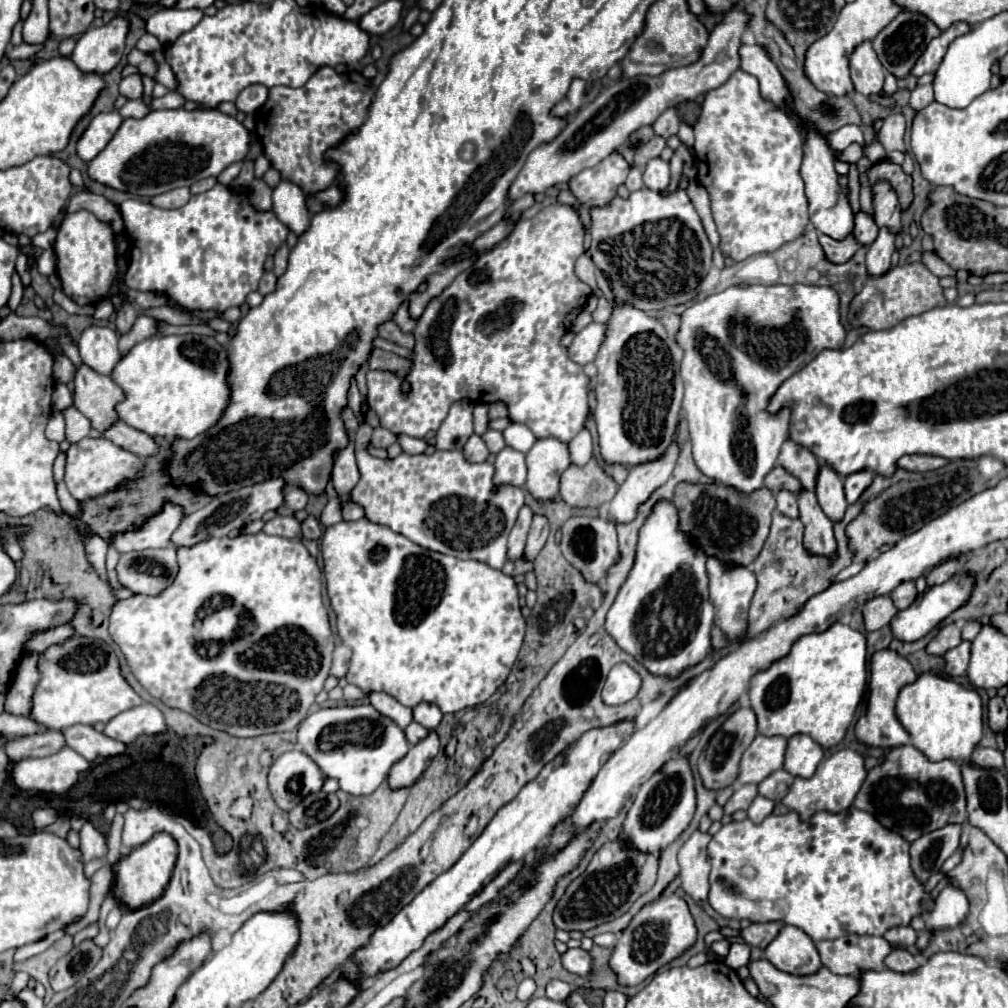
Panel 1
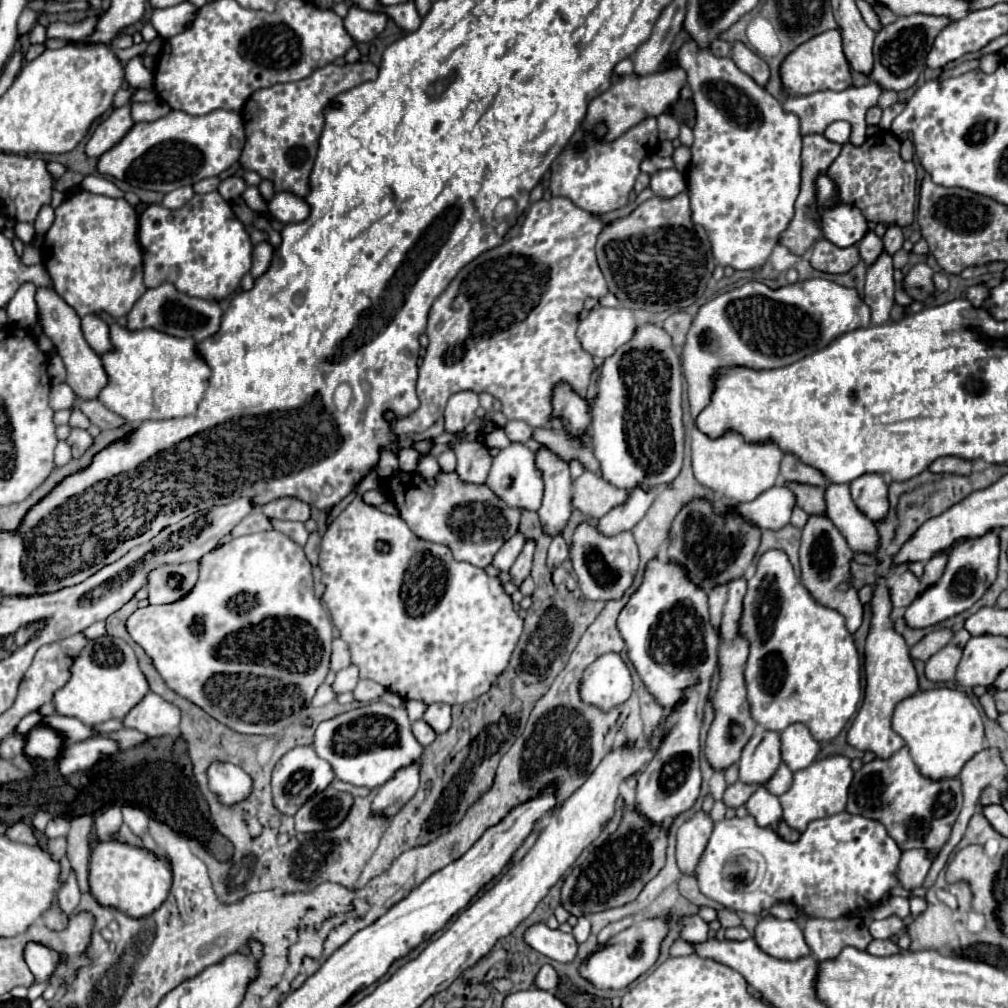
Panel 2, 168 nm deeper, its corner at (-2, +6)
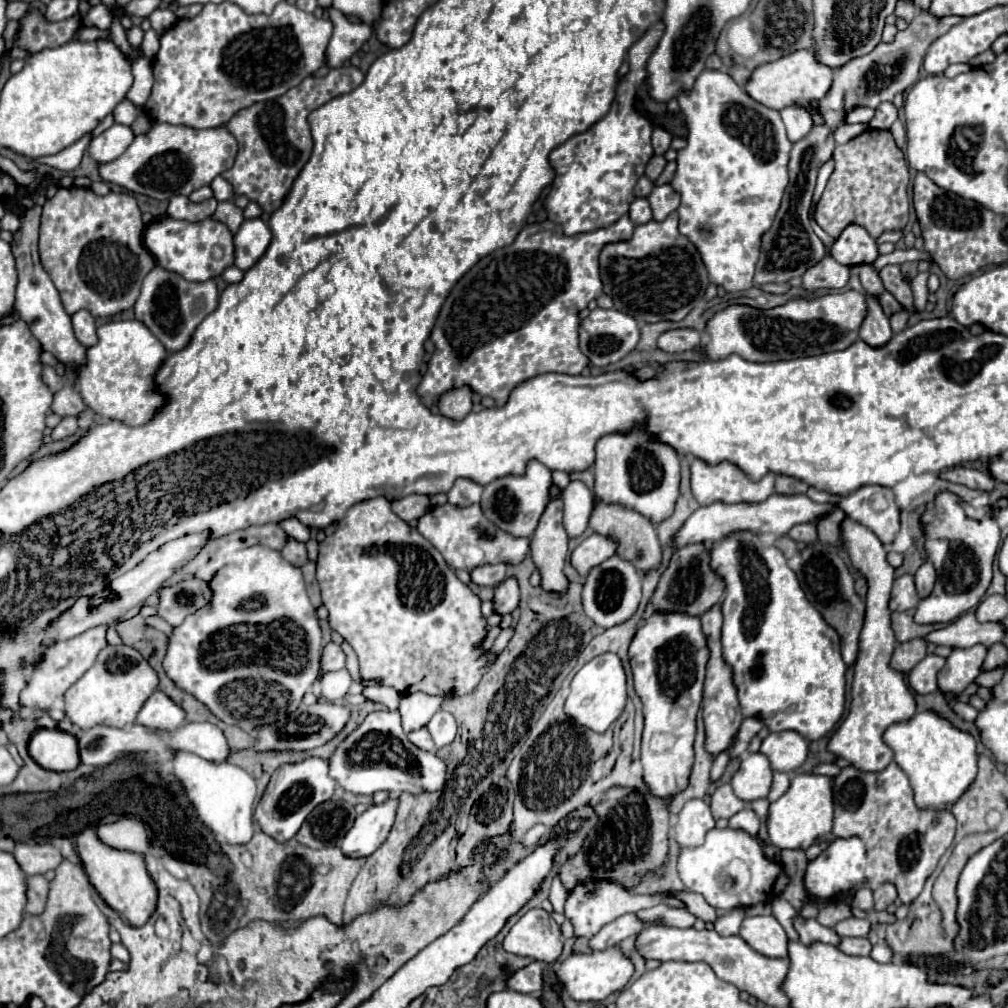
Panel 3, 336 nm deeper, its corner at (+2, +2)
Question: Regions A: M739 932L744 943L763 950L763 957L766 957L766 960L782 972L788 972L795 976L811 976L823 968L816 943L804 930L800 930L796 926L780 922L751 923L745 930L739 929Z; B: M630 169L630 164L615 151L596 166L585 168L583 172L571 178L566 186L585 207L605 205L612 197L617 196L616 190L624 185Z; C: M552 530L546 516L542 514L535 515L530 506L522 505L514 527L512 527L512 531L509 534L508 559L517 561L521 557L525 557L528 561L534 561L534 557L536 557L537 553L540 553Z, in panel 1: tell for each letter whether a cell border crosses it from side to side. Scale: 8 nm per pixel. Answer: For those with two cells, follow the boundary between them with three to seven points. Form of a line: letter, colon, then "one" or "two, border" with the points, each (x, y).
A: two, border (784, 924), (779, 933), (764, 950)
B: one
C: two, border (534, 514), (526, 536), (523, 556)

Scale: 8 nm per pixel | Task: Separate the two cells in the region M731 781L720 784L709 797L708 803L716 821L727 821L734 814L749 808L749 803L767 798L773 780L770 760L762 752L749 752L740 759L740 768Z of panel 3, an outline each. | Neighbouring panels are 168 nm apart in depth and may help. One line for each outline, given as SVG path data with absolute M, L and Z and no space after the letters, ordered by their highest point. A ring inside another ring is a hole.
M749 752L740 759L740 768L729 782L734 794L751 803L759 798L767 798L773 780L770 760L762 752Z
M730 783L720 784L709 797L708 803L712 816L716 821L727 821L734 816L734 814L740 812L740 810L749 808L749 803L746 803L745 800L738 798L738 796L734 794Z

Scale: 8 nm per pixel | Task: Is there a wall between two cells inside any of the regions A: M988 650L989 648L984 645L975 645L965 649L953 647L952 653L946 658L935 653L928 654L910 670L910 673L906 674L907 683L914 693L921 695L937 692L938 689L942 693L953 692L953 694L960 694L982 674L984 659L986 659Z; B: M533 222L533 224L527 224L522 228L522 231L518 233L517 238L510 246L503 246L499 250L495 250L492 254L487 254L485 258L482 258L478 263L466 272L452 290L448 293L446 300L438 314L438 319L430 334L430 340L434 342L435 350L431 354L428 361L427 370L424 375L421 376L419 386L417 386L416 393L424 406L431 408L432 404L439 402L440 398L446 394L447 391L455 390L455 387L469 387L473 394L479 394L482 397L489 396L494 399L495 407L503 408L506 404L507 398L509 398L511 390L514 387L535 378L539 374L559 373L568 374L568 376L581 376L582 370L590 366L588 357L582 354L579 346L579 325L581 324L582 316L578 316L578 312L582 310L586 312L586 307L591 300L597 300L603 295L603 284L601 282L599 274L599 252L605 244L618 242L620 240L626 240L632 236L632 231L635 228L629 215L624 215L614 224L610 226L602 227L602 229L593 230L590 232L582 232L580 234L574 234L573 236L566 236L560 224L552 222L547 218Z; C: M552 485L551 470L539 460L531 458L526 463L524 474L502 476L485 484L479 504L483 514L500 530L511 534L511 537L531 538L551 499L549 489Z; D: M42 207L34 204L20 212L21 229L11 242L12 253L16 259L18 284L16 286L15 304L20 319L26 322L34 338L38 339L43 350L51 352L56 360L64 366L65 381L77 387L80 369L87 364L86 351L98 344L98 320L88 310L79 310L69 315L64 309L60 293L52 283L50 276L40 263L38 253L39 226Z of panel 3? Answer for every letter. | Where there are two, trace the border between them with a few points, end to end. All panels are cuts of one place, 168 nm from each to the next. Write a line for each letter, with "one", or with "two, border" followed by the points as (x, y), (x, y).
A: two, border (946, 658), (936, 677), (939, 688)
B: one
C: one
D: two, border (71, 315), (73, 334), (86, 349)

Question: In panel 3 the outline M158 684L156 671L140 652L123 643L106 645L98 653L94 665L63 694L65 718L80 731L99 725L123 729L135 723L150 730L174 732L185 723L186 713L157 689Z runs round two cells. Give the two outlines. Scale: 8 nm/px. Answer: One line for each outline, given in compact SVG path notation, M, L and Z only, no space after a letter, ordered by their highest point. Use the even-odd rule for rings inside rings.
M125 644L106 645L92 665L78 681L63 694L65 718L80 731L94 726L125 728L131 726L144 702L156 691L159 678L140 652Z
M156 689L142 705L136 715L135 724L150 730L174 732L185 723L185 710L178 706L164 692Z

